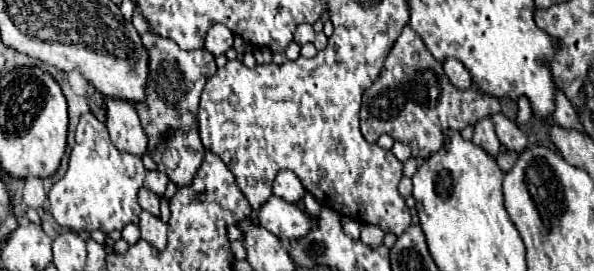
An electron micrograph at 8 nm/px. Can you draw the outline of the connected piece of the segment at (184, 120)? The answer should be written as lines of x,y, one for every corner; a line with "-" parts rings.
151,32
141,34
141,42
149,52
149,76
145,98
135,104
135,110
149,138
147,154
157,162
157,170
167,174
177,186
191,184
205,152
197,130
197,106
203,84
217,70
213,54
205,48
193,52
181,50
173,40

